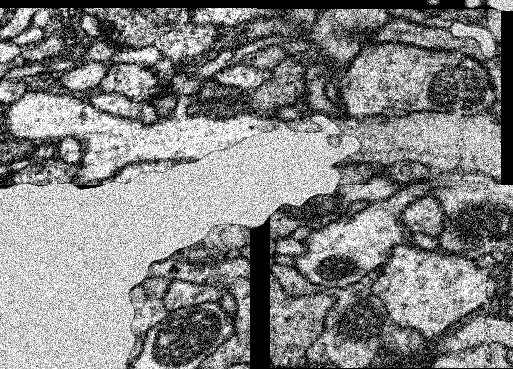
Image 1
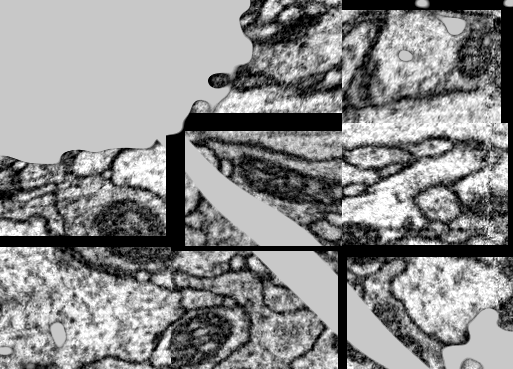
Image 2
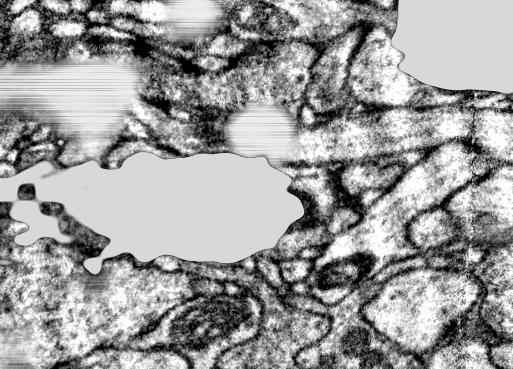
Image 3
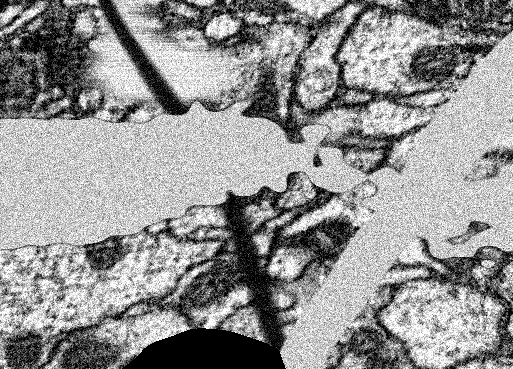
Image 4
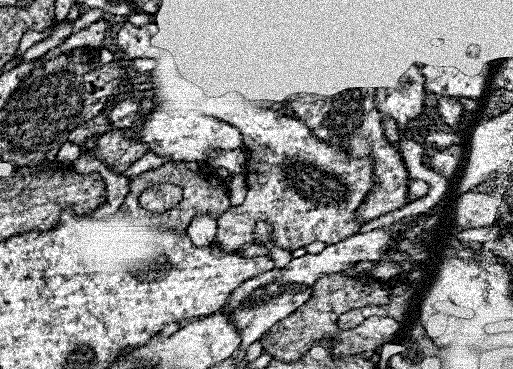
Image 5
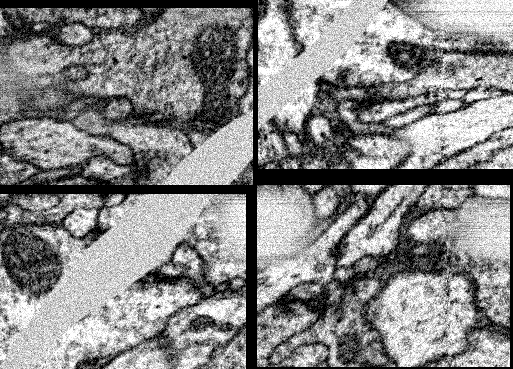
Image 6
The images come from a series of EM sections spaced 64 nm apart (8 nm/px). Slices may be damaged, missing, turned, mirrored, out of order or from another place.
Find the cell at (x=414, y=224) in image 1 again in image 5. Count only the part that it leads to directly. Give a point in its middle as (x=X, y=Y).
(x=470, y=209)

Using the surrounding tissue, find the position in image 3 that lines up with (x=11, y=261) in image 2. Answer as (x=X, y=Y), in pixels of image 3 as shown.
(x=8, y=251)

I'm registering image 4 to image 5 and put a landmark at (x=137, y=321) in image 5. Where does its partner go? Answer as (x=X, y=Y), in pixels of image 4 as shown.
(x=91, y=309)

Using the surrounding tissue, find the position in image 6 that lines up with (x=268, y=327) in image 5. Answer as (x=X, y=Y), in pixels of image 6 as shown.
(x=192, y=368)

